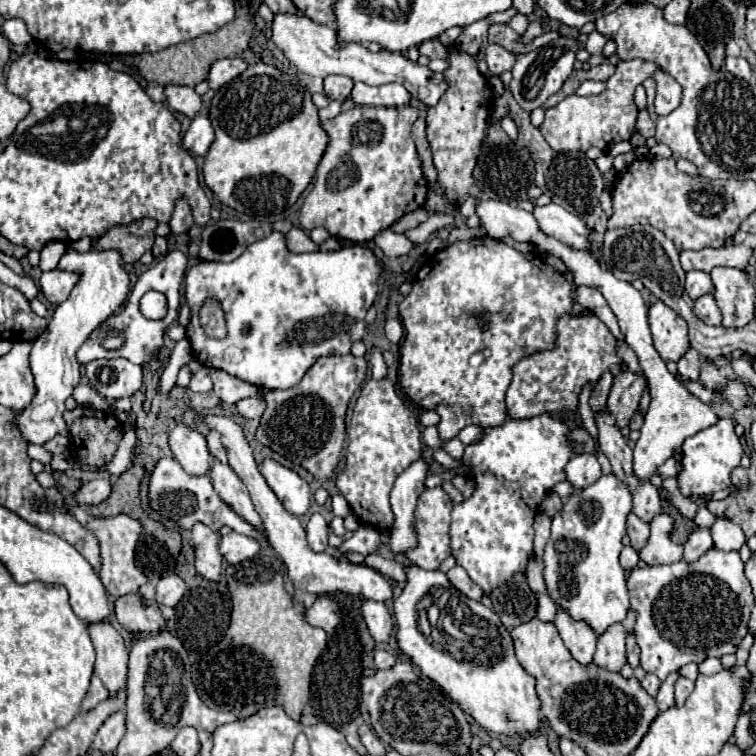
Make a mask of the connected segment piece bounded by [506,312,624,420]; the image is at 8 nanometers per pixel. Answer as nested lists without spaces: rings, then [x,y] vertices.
[[[564,314],[556,322],[556,344],[552,350],[540,350],[522,358],[512,368],[512,384],[506,392],[508,416],[514,420],[528,420],[542,414],[568,412],[576,418],[578,394],[584,384],[596,384],[604,372],[618,376],[624,370],[624,362],[616,352],[616,338],[608,332],[604,322],[594,314],[572,316]]]

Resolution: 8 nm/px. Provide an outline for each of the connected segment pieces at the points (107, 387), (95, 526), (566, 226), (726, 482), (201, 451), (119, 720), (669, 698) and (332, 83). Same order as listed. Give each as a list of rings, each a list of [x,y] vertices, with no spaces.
[[[96,360],[86,366],[90,386],[106,400],[132,398],[142,388],[142,368],[124,360]]]
[[[118,514],[114,518],[102,518],[102,516],[100,518],[90,518],[86,528],[100,542],[100,558],[102,558],[100,580],[102,580],[104,588],[108,590],[108,594],[112,598],[120,598],[120,596],[126,596],[126,594],[136,594],[140,590],[140,586],[148,582],[148,576],[144,572],[140,572],[134,564],[136,542],[140,538],[142,524],[128,514]]]
[[[548,204],[548,206],[536,206],[534,208],[534,218],[540,224],[540,230],[562,244],[574,248],[574,250],[584,250],[588,252],[592,248],[590,240],[590,228],[582,218],[576,214],[564,210],[558,204]]]
[[[720,418],[718,424],[700,430],[698,434],[684,440],[678,488],[694,488],[696,492],[718,492],[722,488],[728,488],[732,484],[730,474],[736,466],[740,466],[740,458],[742,458],[742,444],[734,434],[734,420]]]
[[[178,424],[170,432],[170,450],[188,474],[196,474],[196,476],[208,474],[210,462],[208,462],[206,438],[192,426]]]
[[[116,712],[112,714],[98,730],[96,738],[94,738],[94,748],[98,748],[102,754],[112,754],[116,750],[116,746],[120,744],[120,740],[124,738],[124,718],[126,714],[124,712]]]
[[[672,672],[664,682],[662,682],[662,688],[660,688],[660,694],[656,696],[656,704],[658,704],[658,710],[664,712],[668,708],[674,706],[674,682],[678,680],[678,672]]]
[[[328,76],[324,80],[324,92],[330,100],[340,100],[344,102],[346,98],[350,98],[350,90],[352,90],[352,80],[346,76]]]

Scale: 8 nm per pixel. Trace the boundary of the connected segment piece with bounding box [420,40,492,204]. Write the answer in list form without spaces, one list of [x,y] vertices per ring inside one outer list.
[[[438,40],[420,44],[420,54],[430,58],[444,58],[450,62],[450,68],[444,76],[450,82],[444,98],[428,110],[426,118],[426,132],[430,150],[434,156],[434,166],[438,170],[438,182],[448,190],[448,200],[454,204],[462,204],[468,198],[468,190],[472,182],[472,170],[476,166],[476,154],[480,152],[480,142],[484,140],[484,130],[490,118],[490,86],[486,78],[476,68],[476,62],[460,52],[458,48],[446,48]]]

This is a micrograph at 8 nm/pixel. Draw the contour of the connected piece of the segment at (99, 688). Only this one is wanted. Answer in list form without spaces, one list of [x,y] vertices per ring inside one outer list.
[[[94,676],[94,678],[92,678],[92,684],[90,684],[90,690],[88,690],[88,694],[86,694],[84,702],[82,702],[82,710],[84,710],[84,712],[90,712],[90,710],[94,710],[100,702],[104,702],[106,698],[108,698],[108,690],[106,690],[104,684],[100,682],[100,678]]]

